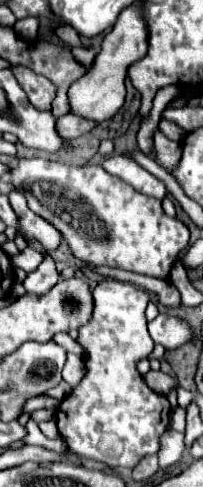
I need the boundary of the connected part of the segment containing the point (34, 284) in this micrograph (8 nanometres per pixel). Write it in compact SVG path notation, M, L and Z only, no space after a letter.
M45 255L45 261L35 271L27 273L23 287L29 293L47 293L47 289L51 289L57 281L59 281L59 273L55 269L55 263L49 255Z

